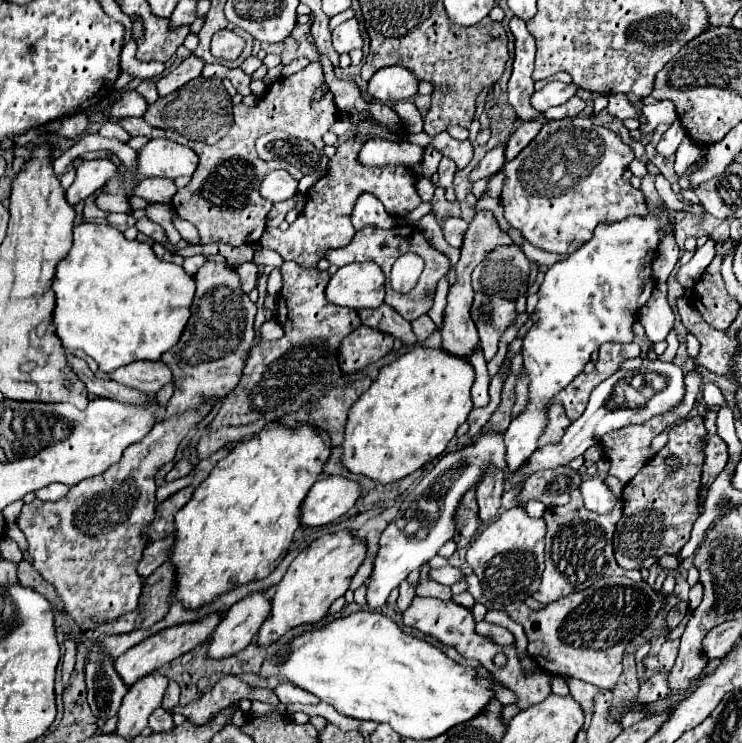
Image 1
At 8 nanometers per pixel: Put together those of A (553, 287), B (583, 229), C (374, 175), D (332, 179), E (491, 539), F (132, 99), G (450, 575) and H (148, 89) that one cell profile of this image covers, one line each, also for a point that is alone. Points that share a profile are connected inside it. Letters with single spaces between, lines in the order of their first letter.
A
B
C D
E
F
G
H

